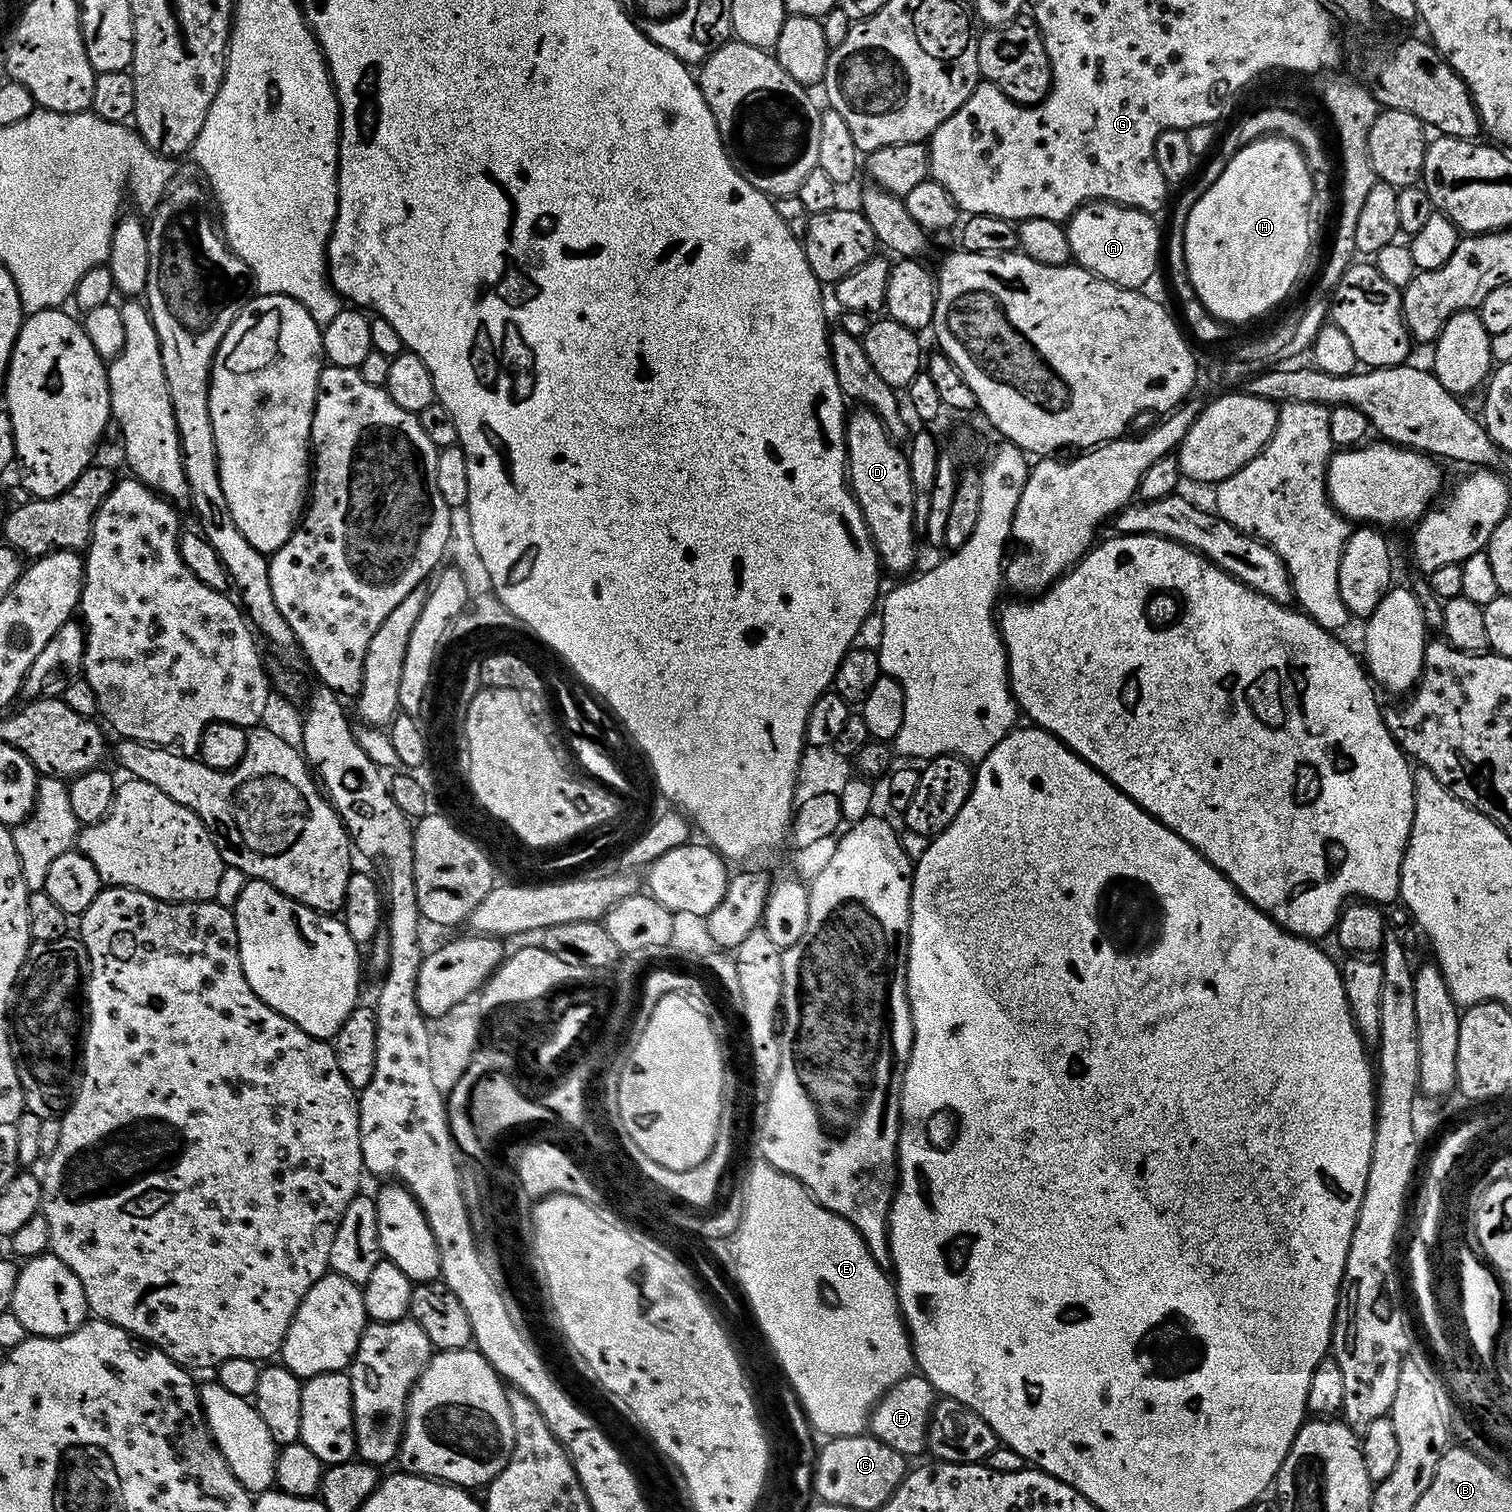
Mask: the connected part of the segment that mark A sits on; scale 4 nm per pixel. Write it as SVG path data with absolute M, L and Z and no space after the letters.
M1093 200L1091 204L1083 204L1068 221L1066 221L1066 231L1068 233L1068 241L1070 242L1070 250L1072 251L1072 260L1079 264L1080 267L1093 272L1095 276L1100 276L1103 280L1109 280L1111 284L1117 284L1123 288L1143 289L1144 283L1151 278L1156 272L1156 263L1161 263L1162 252L1160 256L1160 228L1155 224L1153 217L1149 213L1138 210L1137 208L1128 208L1124 204L1111 204L1108 200Z

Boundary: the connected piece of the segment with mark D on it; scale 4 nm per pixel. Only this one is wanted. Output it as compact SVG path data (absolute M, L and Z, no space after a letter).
M863 406L855 409L857 412L847 417L846 427L844 429L844 449L848 451L848 462L846 465L846 483L852 489L852 497L858 502L858 506L864 515L864 521L868 527L868 532L872 535L872 544L876 547L876 555L880 557L880 563L885 569L888 568L892 572L904 572L916 560L916 532L918 536L918 525L916 523L916 511L914 510L914 486L910 482L910 466L908 465L908 458L903 447L899 448L897 441L888 435L888 431L884 428L879 418L877 418L870 409Z

